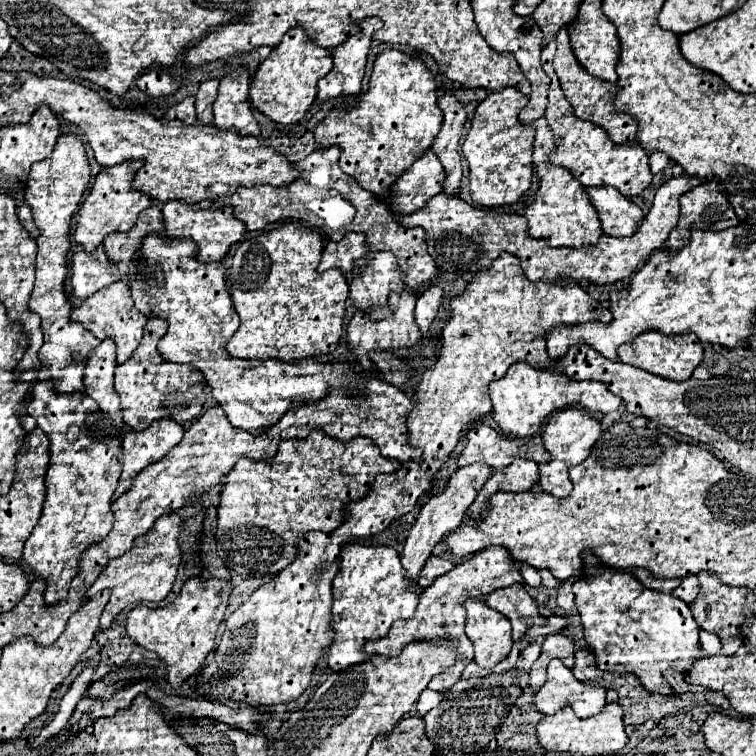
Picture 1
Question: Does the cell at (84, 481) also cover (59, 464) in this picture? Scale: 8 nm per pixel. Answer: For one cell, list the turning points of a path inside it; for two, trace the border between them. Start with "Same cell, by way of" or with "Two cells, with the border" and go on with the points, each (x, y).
Same cell, by way of (88, 480), (77, 459)

